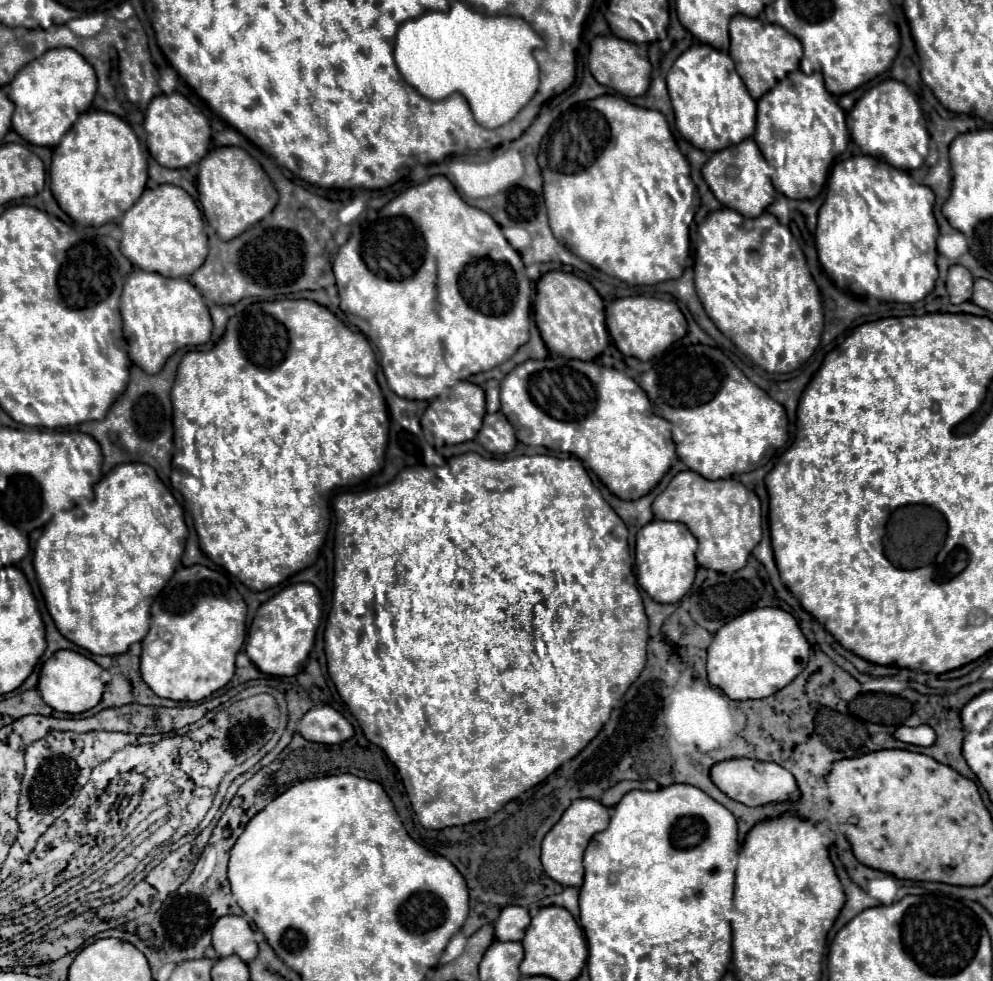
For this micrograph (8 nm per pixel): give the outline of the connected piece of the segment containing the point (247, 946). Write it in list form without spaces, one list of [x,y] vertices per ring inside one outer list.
[[[222,916],[216,922],[212,928],[212,946],[220,958],[236,954],[244,962],[250,962],[258,954],[254,932],[240,916]]]

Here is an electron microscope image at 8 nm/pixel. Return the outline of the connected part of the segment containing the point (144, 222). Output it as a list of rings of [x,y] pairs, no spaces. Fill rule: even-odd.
[[[174,184],[146,188],[138,202],[122,216],[120,228],[122,254],[146,272],[158,272],[170,278],[188,278],[204,264],[208,256],[208,238],[204,232],[202,212],[192,196]]]

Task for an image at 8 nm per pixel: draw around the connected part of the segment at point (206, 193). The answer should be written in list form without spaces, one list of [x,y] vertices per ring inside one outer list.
[[[236,146],[214,148],[200,160],[198,194],[208,224],[222,240],[232,240],[246,232],[250,226],[268,216],[278,202],[278,192],[264,174],[262,166],[246,150]]]

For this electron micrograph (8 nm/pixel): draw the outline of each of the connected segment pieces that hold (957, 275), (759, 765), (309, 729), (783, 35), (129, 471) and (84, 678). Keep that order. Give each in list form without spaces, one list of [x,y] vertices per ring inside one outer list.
[[[960,264],[950,266],[948,278],[946,278],[946,290],[950,294],[952,304],[968,302],[972,298],[972,284],[974,284],[974,278],[968,272],[968,268],[964,268]]]
[[[750,758],[728,760],[712,766],[712,782],[730,798],[746,804],[746,806],[766,806],[770,802],[796,802],[800,800],[800,788],[796,778],[774,762],[760,762]]]
[[[322,704],[304,714],[298,722],[298,732],[310,742],[340,744],[354,734],[354,726],[332,706]]]
[[[738,14],[730,22],[730,58],[736,62],[736,72],[744,80],[750,96],[758,100],[790,72],[798,70],[802,58],[802,44],[796,36],[792,36],[778,24]]]
[[[120,464],[96,484],[96,496],[88,504],[56,514],[34,550],[34,568],[46,608],[64,638],[102,656],[124,654],[130,644],[142,642],[150,630],[150,606],[172,578],[186,542],[182,506],[160,482],[148,464]]]
[[[58,650],[52,658],[44,662],[40,670],[38,692],[44,698],[44,702],[54,710],[66,712],[66,714],[80,714],[94,708],[102,700],[104,682],[100,680],[100,674],[102,674],[102,668],[94,660],[72,650]]]

